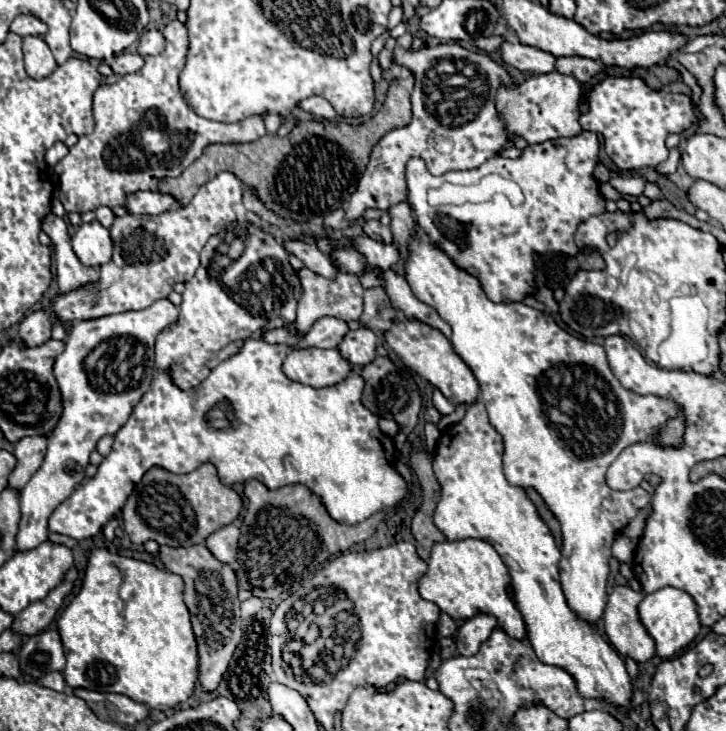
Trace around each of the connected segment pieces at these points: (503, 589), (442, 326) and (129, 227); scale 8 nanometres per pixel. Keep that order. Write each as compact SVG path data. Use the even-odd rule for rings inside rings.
M480 539L442 541L434 545L430 553L428 571L418 581L418 593L426 601L436 603L452 619L470 619L476 613L490 613L510 637L522 639L526 625L510 595L510 583L510 573L490 543Z
M388 269L388 271L384 271L382 279L384 279L384 289L386 289L394 309L402 311L408 319L418 319L422 323L428 323L430 327L442 331L450 339L450 333L452 333L450 325L430 305L426 305L414 297L414 293L404 277L400 277Z
M220 173L212 181L200 187L200 191L194 195L192 203L188 205L176 205L170 211L158 215L158 217L146 217L138 219L136 215L126 215L126 217L116 217L112 227L109 229L110 236L116 239L116 251L112 259L100 267L100 279L92 287L80 287L70 293L60 293L52 301L52 311L62 323L68 321L86 321L86 319L98 319L104 315L114 315L114 313L124 313L124 311L136 311L136 309L146 309L154 301L164 299L170 295L174 283L186 279L188 271L188 281L194 277L198 265L200 265L200 251L206 245L206 241L220 233L228 223L236 221L234 205L242 201L244 193L244 183L234 175L234 173Z

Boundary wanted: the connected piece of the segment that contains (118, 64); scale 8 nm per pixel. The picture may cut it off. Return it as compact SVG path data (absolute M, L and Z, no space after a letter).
M126 51L122 55L116 57L116 61L112 63L112 71L118 75L128 75L128 73L136 73L138 69L142 69L144 65L144 57L132 51Z

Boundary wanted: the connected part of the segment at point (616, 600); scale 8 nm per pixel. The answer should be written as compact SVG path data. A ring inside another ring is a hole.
M616 585L614 591L608 595L606 609L604 609L604 633L608 641L622 657L632 657L636 663L644 663L652 659L652 655L656 653L654 639L650 637L650 633L646 633L638 615L638 603L642 601L642 597L644 597L642 591L634 591L628 585Z

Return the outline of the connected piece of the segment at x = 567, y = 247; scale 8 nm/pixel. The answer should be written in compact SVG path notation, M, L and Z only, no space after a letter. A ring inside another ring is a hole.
M582 131L576 137L558 137L544 143L528 145L526 149L522 149L522 155L518 159L504 159L500 155L494 155L490 161L482 163L476 169L450 171L440 177L434 177L420 157L414 157L406 163L408 203L418 217L418 225L432 237L434 243L438 243L442 251L446 251L454 259L458 267L480 279L486 295L492 301L522 301L524 295L536 291L536 255L554 251L576 255L576 227L588 217L604 213L606 199L600 193L598 181L594 179L598 151L600 143L596 133Z

